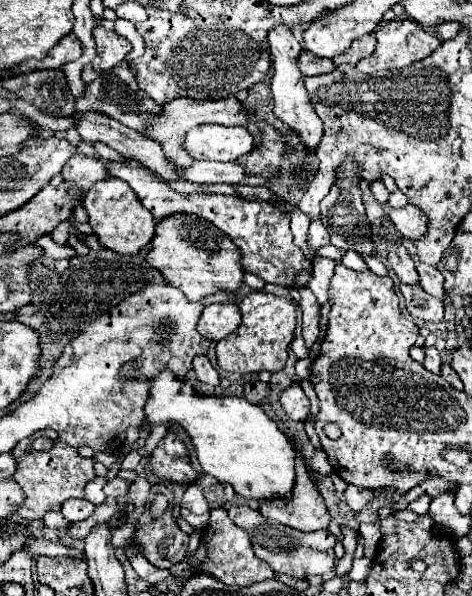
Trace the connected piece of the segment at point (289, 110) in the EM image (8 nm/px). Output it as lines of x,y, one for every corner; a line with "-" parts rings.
279,25
269,31
269,45
271,45
271,55
273,55
273,67
275,67
275,75
271,77
271,93
273,93
273,101
275,101
273,113
287,127
291,127
295,133
299,133
299,137
303,139
309,153
315,153
315,147
319,145
319,141
323,137
323,123
319,121
317,113
313,111
313,105
309,103
303,75
297,67
297,55
301,55
301,45
293,37
291,29
285,25

